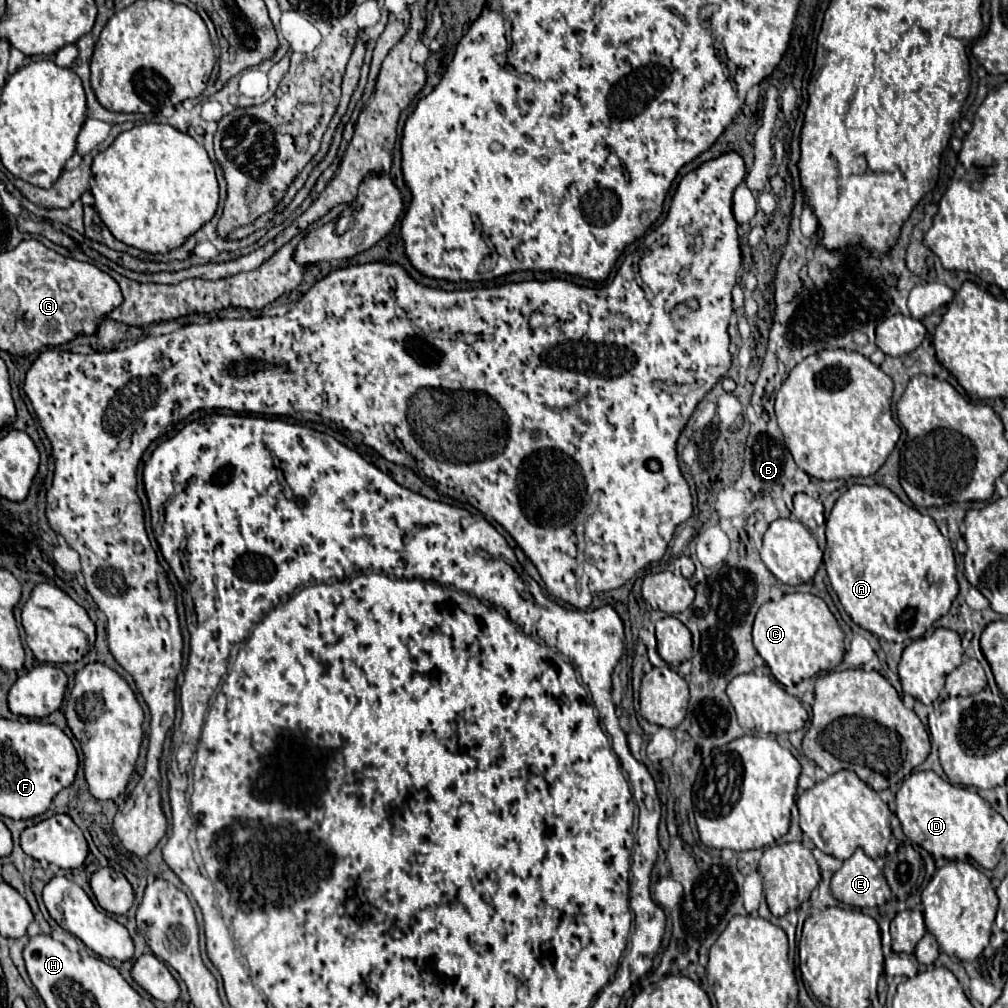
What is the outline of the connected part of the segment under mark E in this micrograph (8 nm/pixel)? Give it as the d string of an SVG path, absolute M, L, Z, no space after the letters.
M860 848L834 872L830 890L836 900L858 908L882 907L891 896L882 870Z

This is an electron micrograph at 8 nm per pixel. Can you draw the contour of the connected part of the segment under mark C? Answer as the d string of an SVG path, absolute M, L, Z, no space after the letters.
M784 594L778 602L766 602L754 620L754 648L764 658L774 678L794 686L820 672L834 670L844 656L844 632L826 602L814 594Z

